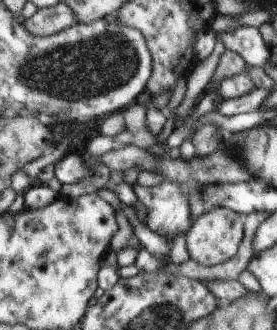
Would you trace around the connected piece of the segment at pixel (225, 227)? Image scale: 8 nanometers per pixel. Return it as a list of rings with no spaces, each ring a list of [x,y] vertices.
[[[215,207],[213,211],[195,218],[193,228],[186,236],[191,259],[203,266],[217,266],[236,255],[239,242],[243,240],[243,217],[224,207]]]

